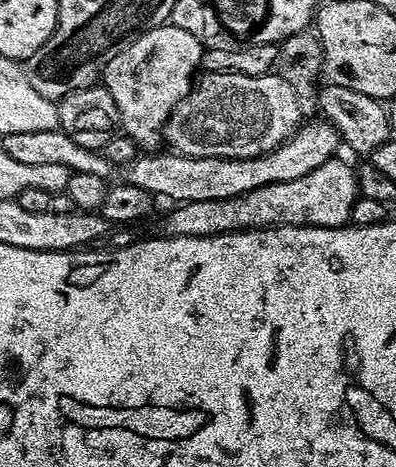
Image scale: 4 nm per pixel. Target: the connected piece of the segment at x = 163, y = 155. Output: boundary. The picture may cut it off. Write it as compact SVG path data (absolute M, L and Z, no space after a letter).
M318 118L309 124L308 121L301 123L289 140L262 156L198 158L182 156L171 150L160 150L155 154L137 155L132 163L119 169L119 179L123 183L138 186L138 190L152 193L153 197L169 196L172 202L214 202L241 196L274 182L294 182L294 178L302 178L310 174L310 170L322 166L322 162L333 159L337 155L336 147L340 148L341 144L335 126L324 118Z

